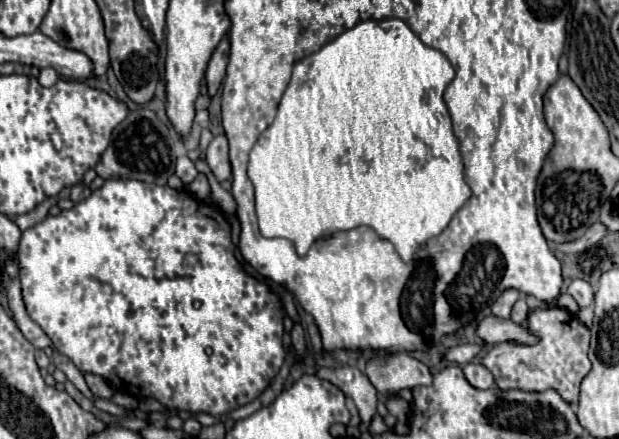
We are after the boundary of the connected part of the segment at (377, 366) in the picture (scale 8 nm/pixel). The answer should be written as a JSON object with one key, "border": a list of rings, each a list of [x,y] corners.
{"border":[[[397,352],[397,354],[391,354],[387,358],[373,358],[373,360],[367,360],[367,378],[373,382],[373,386],[377,388],[379,394],[383,394],[385,398],[393,396],[397,398],[397,392],[403,390],[403,388],[415,388],[415,386],[429,386],[431,380],[433,380],[433,374],[431,370],[421,364],[417,358],[409,356],[407,352]]]}

